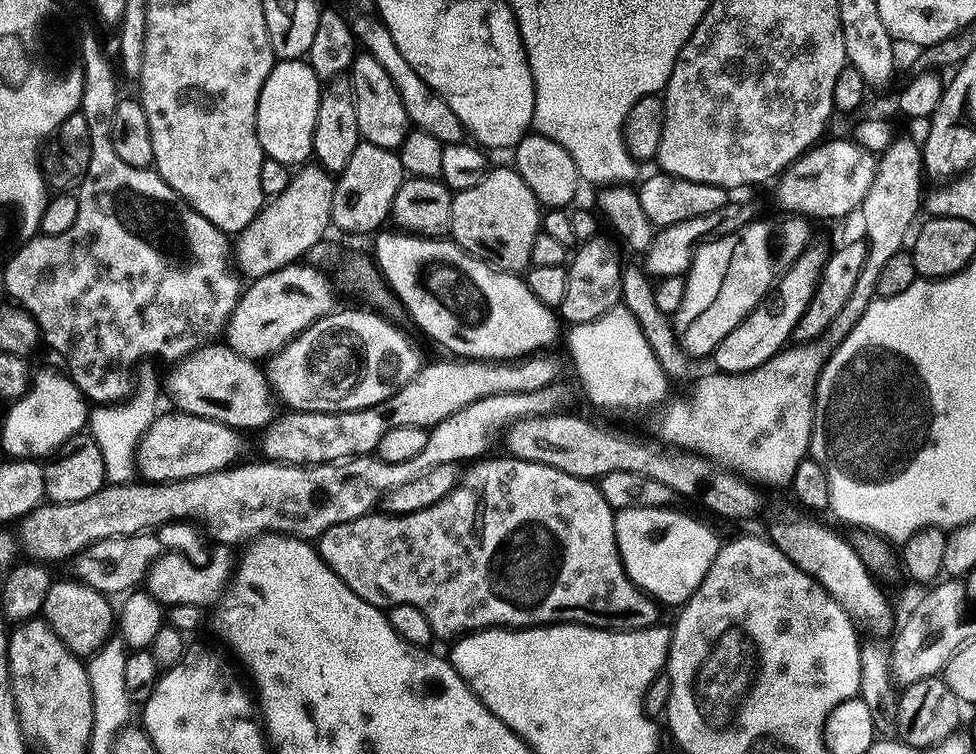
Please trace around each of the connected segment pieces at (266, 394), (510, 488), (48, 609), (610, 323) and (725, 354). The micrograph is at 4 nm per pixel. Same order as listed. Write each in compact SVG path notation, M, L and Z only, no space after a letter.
M209 346L200 349L192 356L179 361L168 380L168 392L172 395L175 407L188 416L197 416L213 420L219 424L225 424L235 428L241 434L249 434L257 428L263 430L278 418L278 401L272 385L268 383L265 369L257 361L242 358L233 348L227 346Z
M484 458L473 463L463 473L460 485L442 502L430 506L430 510L422 510L409 516L369 514L354 522L346 522L342 526L326 530L326 534L318 541L318 551L324 564L338 578L342 578L342 582L346 582L346 586L350 586L350 590L354 590L358 598L370 602L375 608L387 610L394 606L418 606L418 610L422 610L422 614L430 618L430 626L436 640L440 642L455 642L461 636L485 632L488 628L546 628L553 624L581 624L587 628L602 628L610 632L641 632L643 628L654 628L661 623L661 605L641 588L637 588L636 583L626 574L616 537L617 511L608 504L599 483L574 478L570 474L562 474L562 470L554 470L550 466L534 462L515 458L492 459Z
M75 578L53 583L50 595L46 598L43 619L52 627L54 634L62 638L62 642L76 656L81 658L95 657L104 649L104 645L114 636L114 625L118 616L113 610L113 601L98 590L81 584Z
M623 306L615 308L610 314L604 315L597 320L597 322L579 325L576 332L578 332L578 376L587 398L594 405L604 408L610 414L620 414L623 410L628 412L642 412L644 410L650 410L658 405L658 407L661 407L669 399L668 390L672 387L672 382L668 379L668 375L663 370L662 364L658 361L658 356L654 354L653 347L650 346L650 342L646 338L645 332L642 330L641 324L634 318L634 314L631 314L628 308Z
M805 258L794 262L794 266L772 289L772 293L764 303L758 305L751 314L734 330L734 334L728 335L726 342L722 342L716 348L714 361L715 371L725 376L734 374L746 374L750 370L758 370L758 366L766 366L789 347L790 341L796 335L796 327L800 325L800 319L806 314L810 302L816 293L816 286L820 283L820 275L824 273L825 261Z

